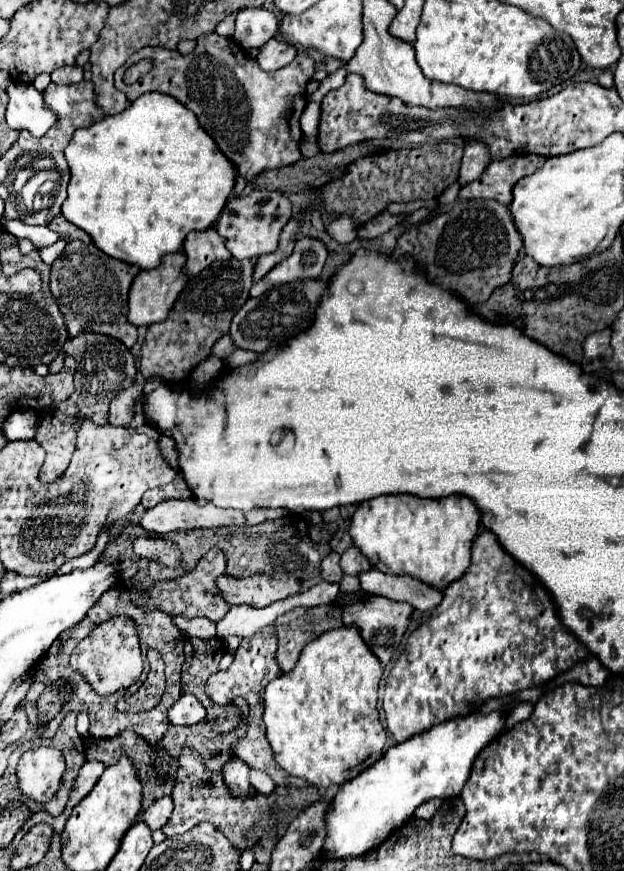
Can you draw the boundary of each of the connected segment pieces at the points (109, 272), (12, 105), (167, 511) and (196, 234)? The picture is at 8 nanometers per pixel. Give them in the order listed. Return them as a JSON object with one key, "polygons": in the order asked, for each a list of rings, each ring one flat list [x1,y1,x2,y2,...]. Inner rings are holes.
{"polygons":[[[71,241,51,265,51,293,67,325,79,325,79,331,97,331,115,337,131,349,137,341,137,327,127,321,127,293,137,273,139,267,101,253,93,243]],[[11,83,7,87,9,105,5,111,7,125,11,129,27,129,33,135,45,133,53,121,55,113,43,103,43,95,29,83]],[[195,499,161,501,141,517,141,527,151,533,169,533,179,529,207,529,223,525,245,525,245,515,235,509,215,507,211,501,199,505]],[[209,227,207,231,191,231,185,239,185,255,187,255,187,273,189,276,199,275,213,261,227,261,231,253,225,247,225,239]]]}

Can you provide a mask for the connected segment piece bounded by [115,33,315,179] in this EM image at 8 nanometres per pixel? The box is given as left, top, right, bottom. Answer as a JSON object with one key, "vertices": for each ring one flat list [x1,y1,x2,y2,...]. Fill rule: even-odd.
{"vertices":[[207,33,197,39,197,45,189,55,163,47,145,47,133,53,127,63,115,71,115,87,123,91,129,101,135,101,147,91,159,91,175,97,197,115,201,127,237,165,239,175,253,179,265,169,285,167,301,159,299,139,303,133,299,129,299,115,307,105,303,95,313,71,313,59,303,53,299,53,297,59,283,69,273,73,261,71,257,61,247,57,233,39],[143,57,155,61,153,71,135,85,125,85,125,69]]}

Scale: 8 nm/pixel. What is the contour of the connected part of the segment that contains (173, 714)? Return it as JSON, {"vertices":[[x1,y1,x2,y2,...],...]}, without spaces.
{"vertices":[[183,693,181,699,169,709,169,719,173,725,193,725,199,723,203,717,205,717,205,707,191,693]]}

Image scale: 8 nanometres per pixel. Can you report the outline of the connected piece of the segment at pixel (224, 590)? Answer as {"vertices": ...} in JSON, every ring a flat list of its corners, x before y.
{"vertices":[[223,575,217,579,217,587,229,605,249,603,253,607,265,607,299,593,299,581,293,575,285,575,281,579,269,575,253,575,249,579]]}

